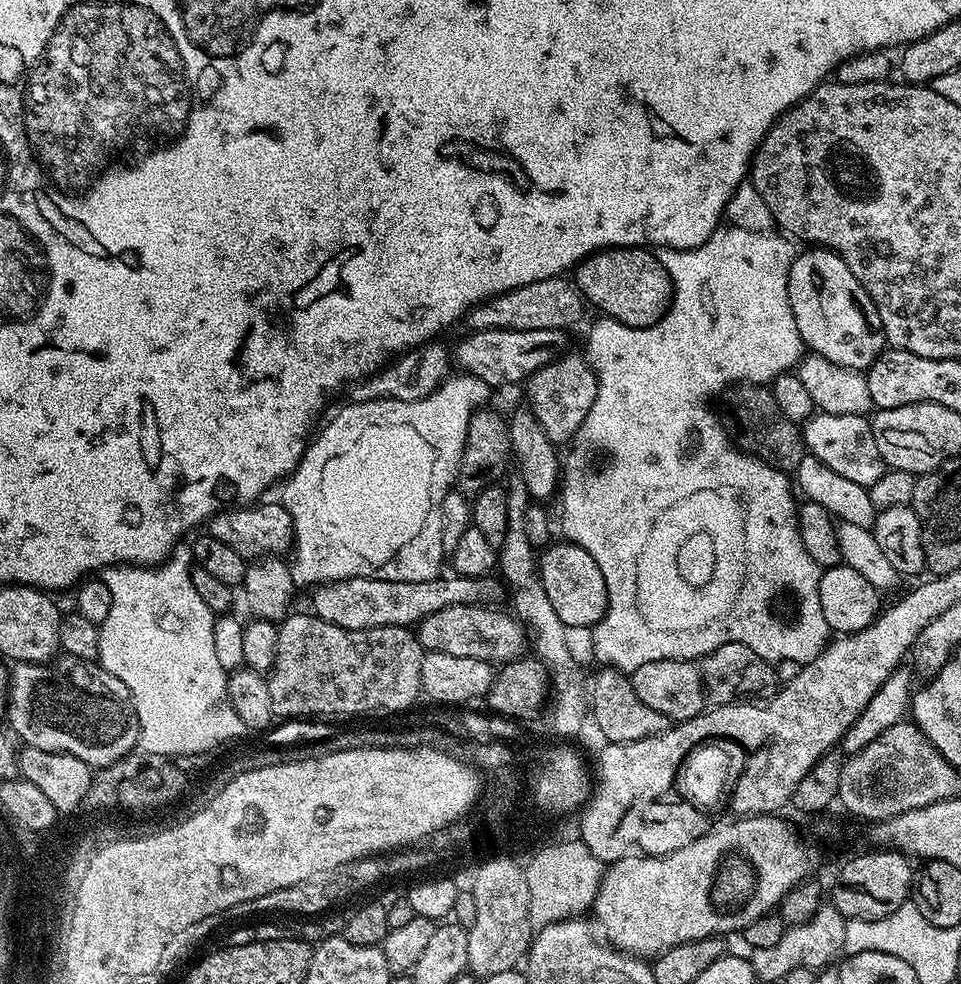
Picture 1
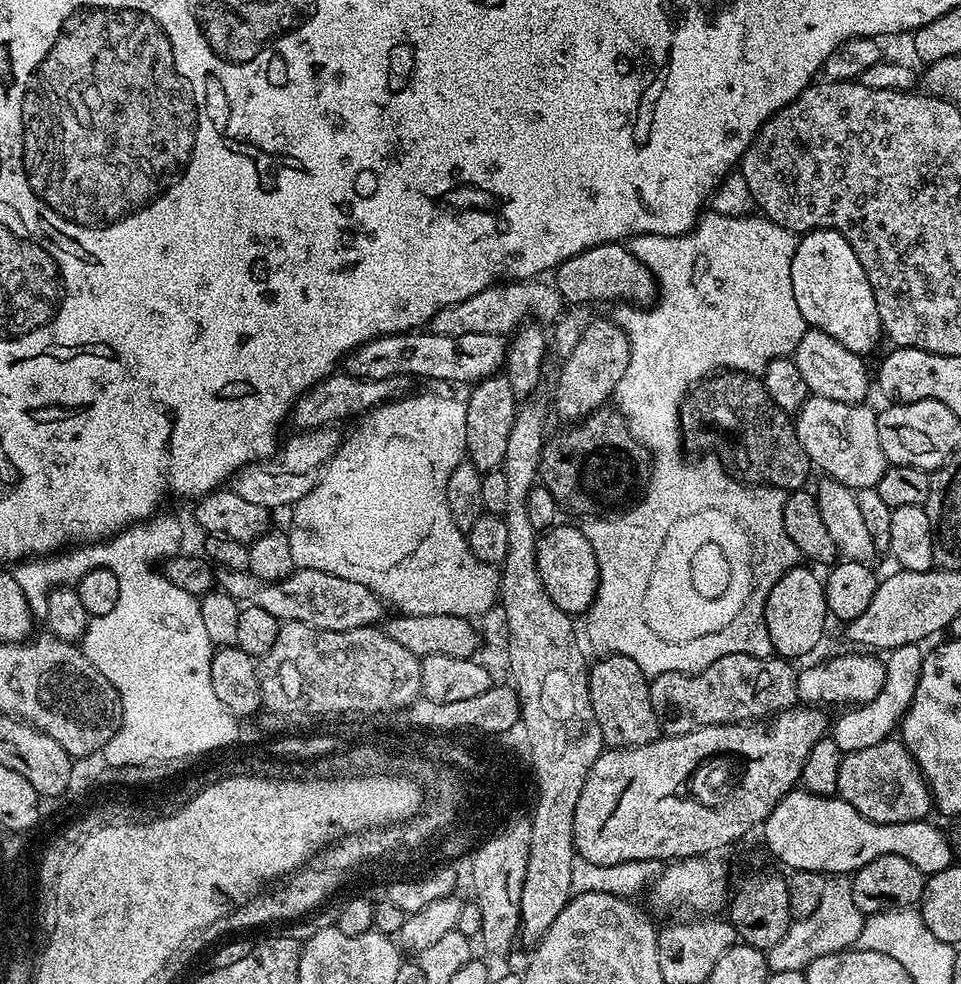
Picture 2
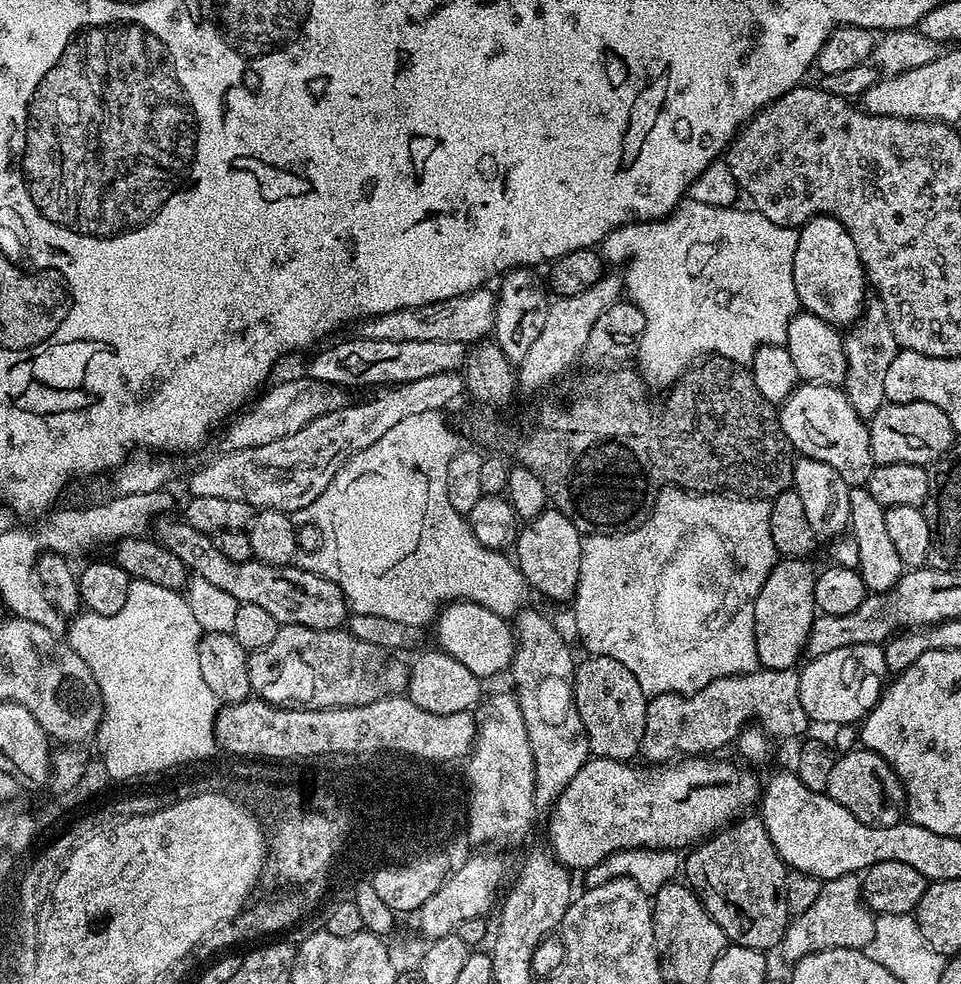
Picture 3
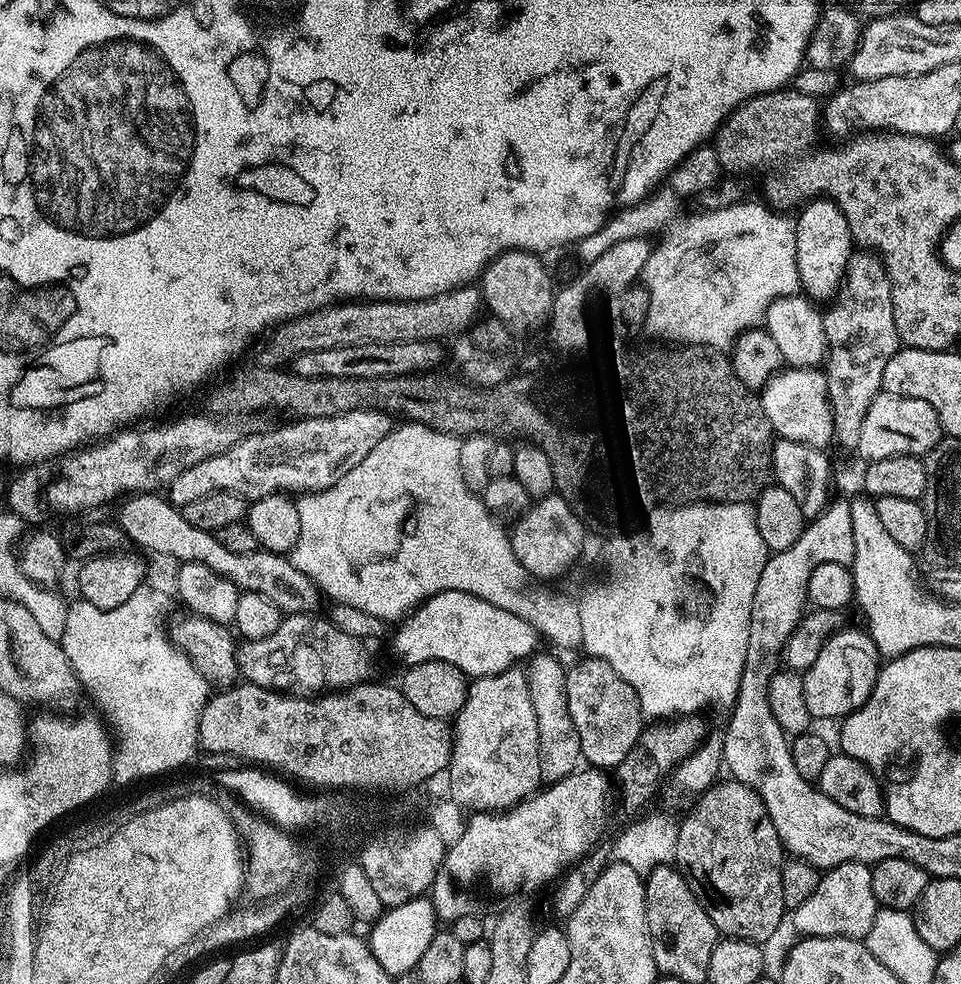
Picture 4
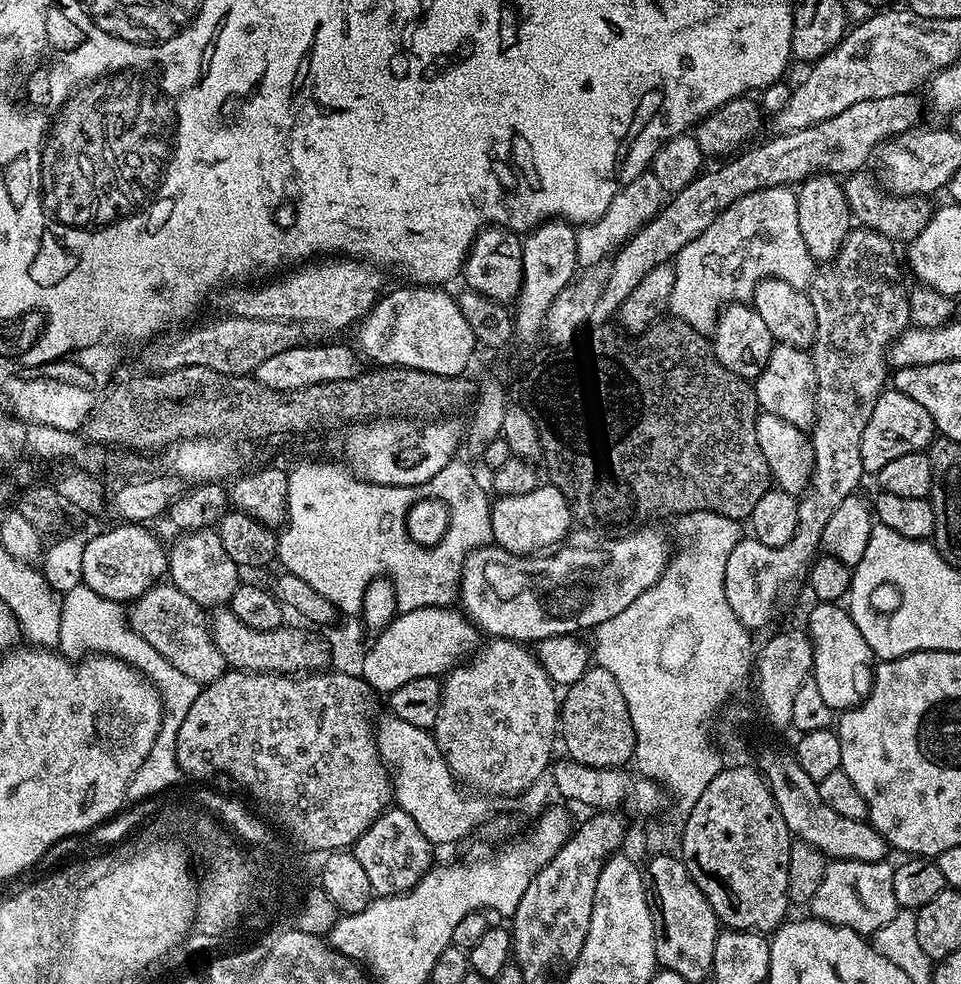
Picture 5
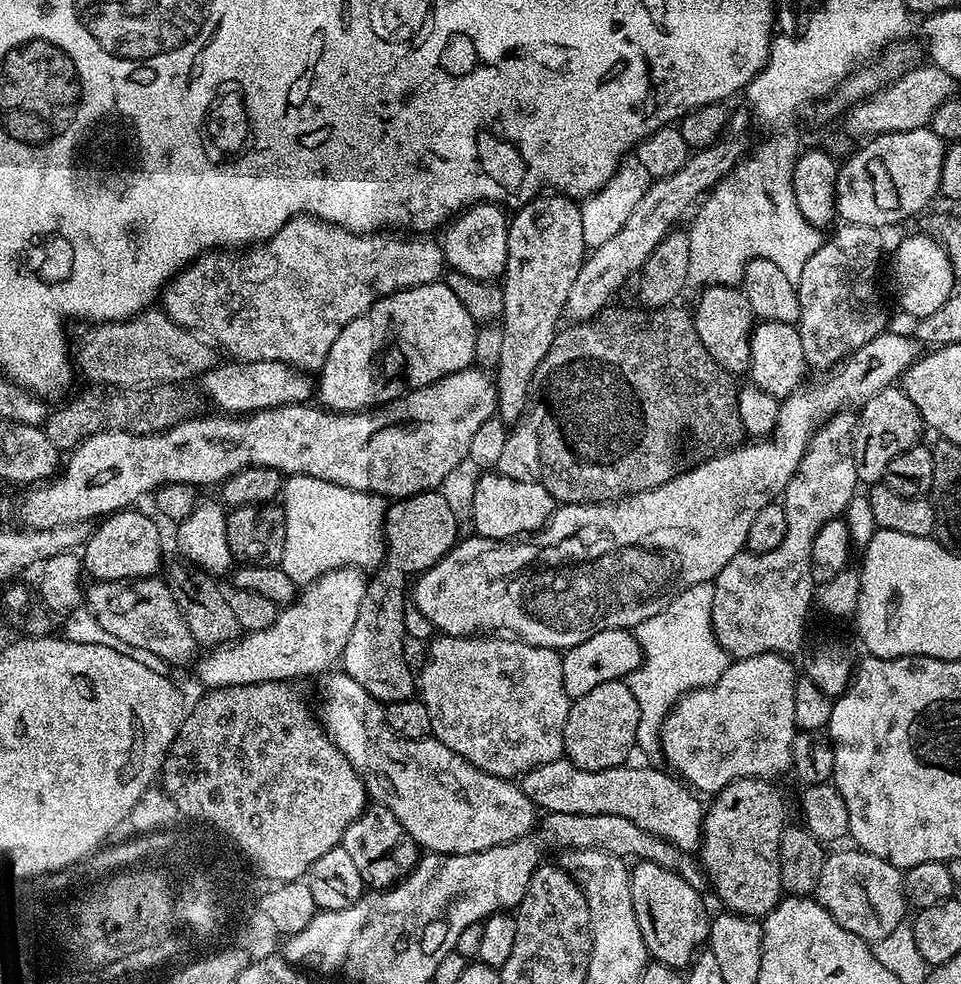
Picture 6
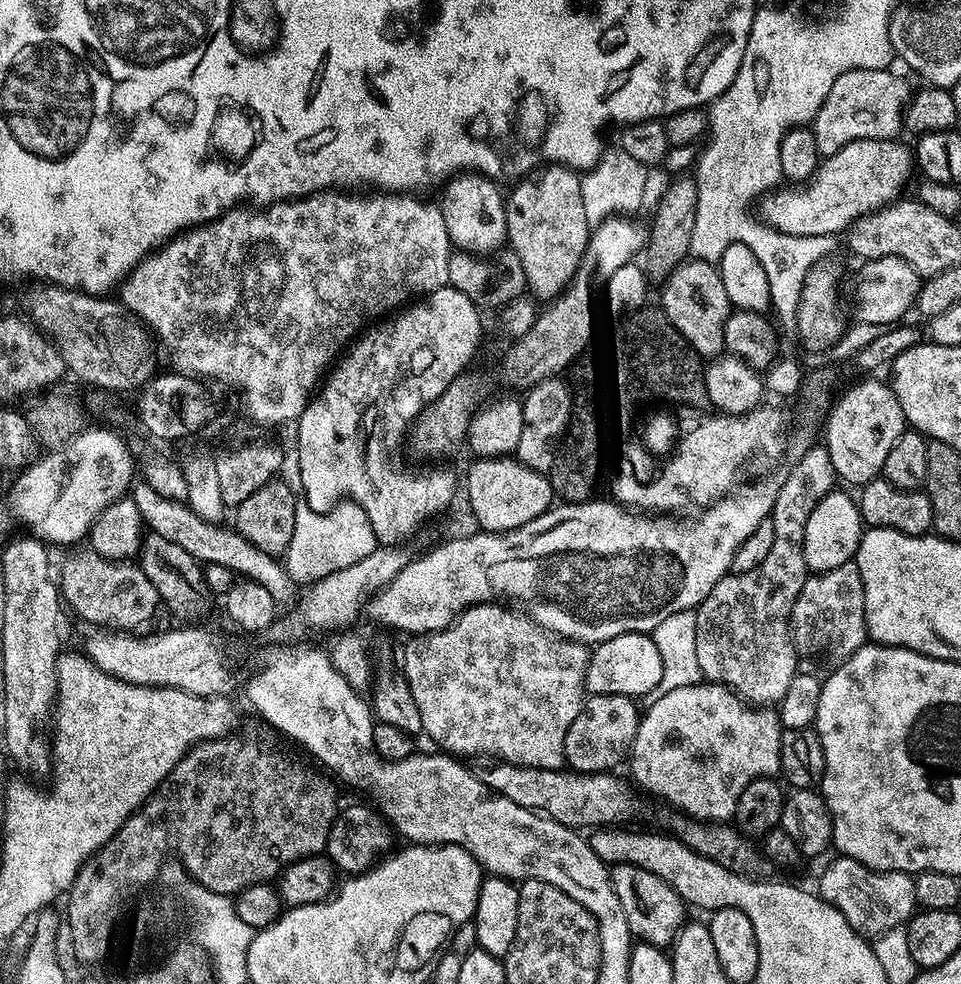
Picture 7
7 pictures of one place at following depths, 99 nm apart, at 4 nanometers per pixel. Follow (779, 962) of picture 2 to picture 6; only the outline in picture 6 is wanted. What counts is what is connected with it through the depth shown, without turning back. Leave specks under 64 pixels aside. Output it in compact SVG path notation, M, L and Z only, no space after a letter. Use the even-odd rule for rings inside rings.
M851 850L828 854L814 893L815 900L850 934L875 942L886 938L894 926L905 923L904 878L901 869L869 852Z

